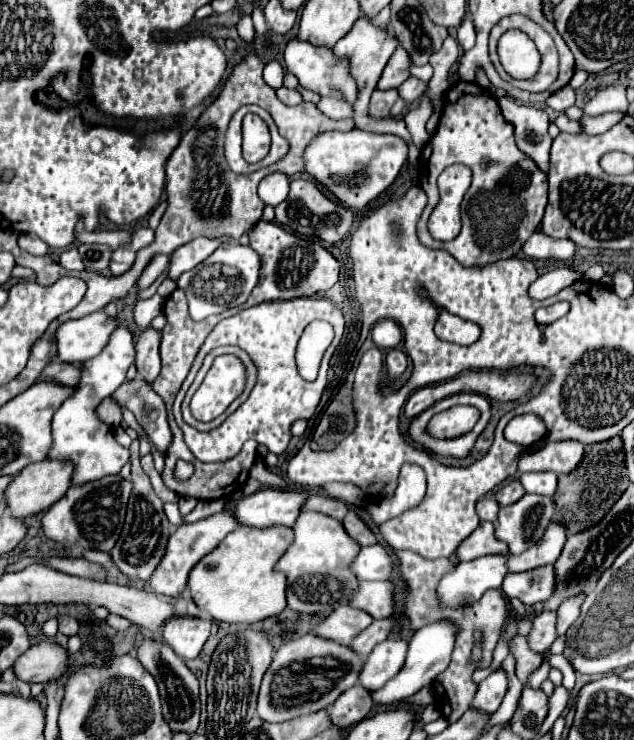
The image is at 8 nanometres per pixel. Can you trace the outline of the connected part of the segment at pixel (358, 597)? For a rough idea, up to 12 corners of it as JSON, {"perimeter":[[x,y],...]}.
{"perimeter":[[360,581],[348,605],[374,619],[392,615],[394,585]]}

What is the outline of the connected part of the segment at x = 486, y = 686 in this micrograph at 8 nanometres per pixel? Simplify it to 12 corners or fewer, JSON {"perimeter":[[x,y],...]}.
{"perimeter":[[500,669],[480,683],[470,707],[492,715],[508,677]]}

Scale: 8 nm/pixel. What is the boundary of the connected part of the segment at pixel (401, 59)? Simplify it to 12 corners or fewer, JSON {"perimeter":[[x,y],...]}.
{"perimeter":[[396,49],[376,89],[396,89],[410,77],[406,49]]}

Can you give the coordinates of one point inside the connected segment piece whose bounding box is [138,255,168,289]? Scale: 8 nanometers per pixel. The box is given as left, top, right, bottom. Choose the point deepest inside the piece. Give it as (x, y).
(158, 264)

